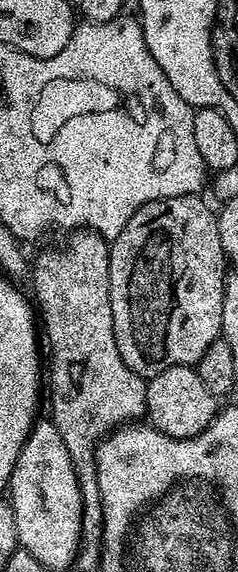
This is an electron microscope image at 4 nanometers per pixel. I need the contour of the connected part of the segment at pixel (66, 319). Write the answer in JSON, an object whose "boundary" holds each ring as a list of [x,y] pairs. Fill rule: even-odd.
{"boundary":[[[76,229],[69,241],[59,249],[47,249],[30,270],[35,279],[35,297],[41,317],[47,320],[47,337],[51,340],[51,413],[49,420],[57,427],[69,451],[69,459],[79,474],[79,490],[83,500],[83,530],[87,533],[87,549],[95,553],[95,537],[103,537],[101,491],[95,474],[95,450],[100,441],[116,429],[138,422],[147,412],[147,381],[134,373],[121,359],[113,327],[113,303],[109,299],[108,238],[93,229]]]}

